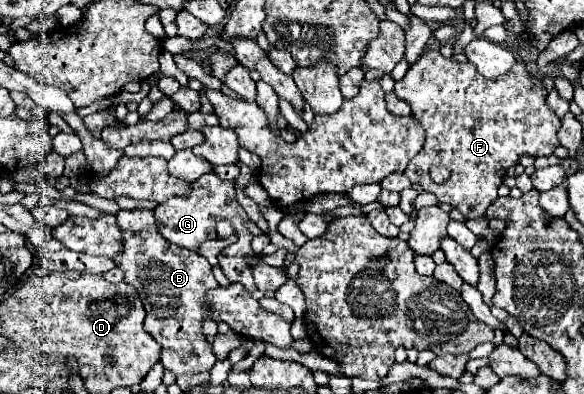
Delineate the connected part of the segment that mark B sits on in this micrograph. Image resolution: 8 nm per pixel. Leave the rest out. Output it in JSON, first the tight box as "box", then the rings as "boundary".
{"box":[114,209,220,375],"boundary":[[[120,209],[116,223],[122,229],[122,255],[114,261],[124,271],[124,283],[132,285],[146,309],[144,331],[162,345],[162,365],[174,375],[204,373],[218,361],[212,345],[202,333],[202,323],[210,317],[206,291],[220,287],[212,275],[212,265],[196,251],[172,245],[162,239],[154,223],[152,209]]]}

